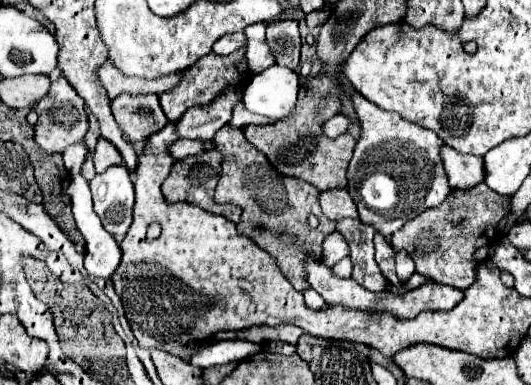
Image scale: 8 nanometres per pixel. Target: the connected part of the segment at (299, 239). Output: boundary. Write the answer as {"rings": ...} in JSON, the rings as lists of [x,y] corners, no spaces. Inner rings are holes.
{"rings":[[[224,125],[212,141],[214,147],[222,153],[222,173],[214,197],[216,203],[238,205],[242,209],[242,217],[236,225],[238,231],[250,237],[256,245],[260,245],[260,249],[268,251],[268,255],[276,259],[284,277],[288,277],[298,291],[308,289],[304,273],[304,255],[308,251],[320,259],[324,237],[336,229],[336,223],[326,219],[320,211],[320,205],[316,201],[318,189],[296,177],[280,175],[268,163],[268,157],[262,151],[256,151],[256,147],[252,147],[244,139],[242,129]],[[310,213],[316,215],[320,221],[316,229],[308,225]]]}

